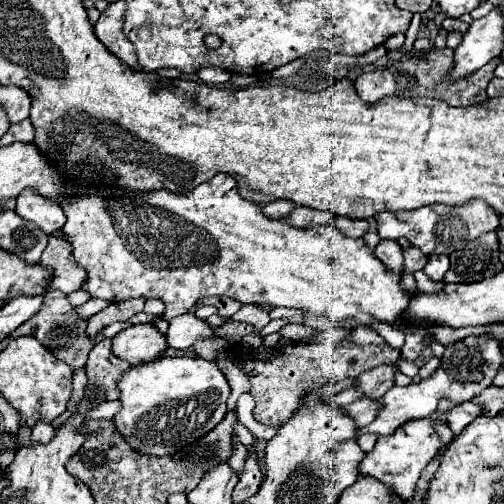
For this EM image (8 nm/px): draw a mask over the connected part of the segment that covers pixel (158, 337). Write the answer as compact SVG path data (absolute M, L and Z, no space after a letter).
M131 325L113 337L111 351L129 361L131 365L141 365L155 361L167 349L165 335L161 335L155 325Z

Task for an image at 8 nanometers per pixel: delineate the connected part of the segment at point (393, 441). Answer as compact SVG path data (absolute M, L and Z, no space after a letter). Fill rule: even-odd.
M423 417L415 421L407 421L407 425L401 425L393 435L379 437L373 451L365 455L361 461L361 475L375 477L388 487L393 487L403 501L411 501L415 495L415 485L421 475L421 471L427 467L427 463L439 453L439 449L445 449L453 439L453 433L443 417Z

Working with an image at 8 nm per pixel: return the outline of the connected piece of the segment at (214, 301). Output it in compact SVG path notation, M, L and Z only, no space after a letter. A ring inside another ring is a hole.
M207 297L207 299L199 301L197 307L203 307L203 305L215 305L217 307L217 313L225 321L229 321L241 309L241 303L239 301L233 301L233 299L227 299L227 297Z

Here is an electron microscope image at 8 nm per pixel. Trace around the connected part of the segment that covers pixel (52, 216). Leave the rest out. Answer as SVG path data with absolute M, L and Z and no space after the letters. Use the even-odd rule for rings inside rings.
M25 189L17 197L15 213L27 221L37 223L37 227L45 233L53 233L53 231L61 229L67 219L59 203L37 195L33 189Z

